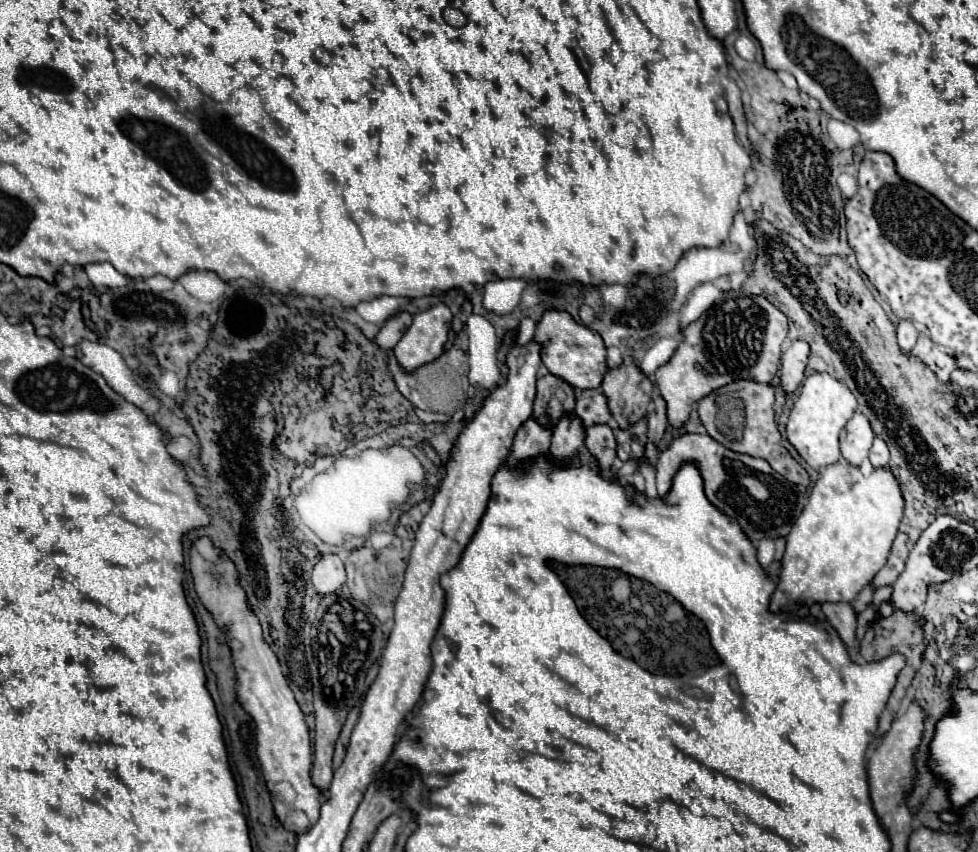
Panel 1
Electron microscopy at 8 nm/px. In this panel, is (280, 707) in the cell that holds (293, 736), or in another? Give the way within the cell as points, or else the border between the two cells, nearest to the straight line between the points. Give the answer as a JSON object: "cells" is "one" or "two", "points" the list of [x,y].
{"cells":"one","points":[[285,722]]}

